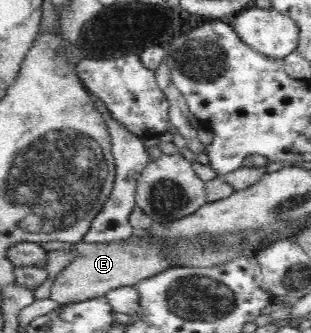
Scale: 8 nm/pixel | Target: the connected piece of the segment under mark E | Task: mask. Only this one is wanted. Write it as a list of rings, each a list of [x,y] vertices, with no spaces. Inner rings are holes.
[[[130,238],[112,243],[91,244],[81,241],[73,242],[72,245],[78,255],[56,276],[47,296],[59,305],[83,302],[106,295],[110,290],[137,284],[169,268],[169,259],[161,255],[159,245],[149,241],[139,243]]]

